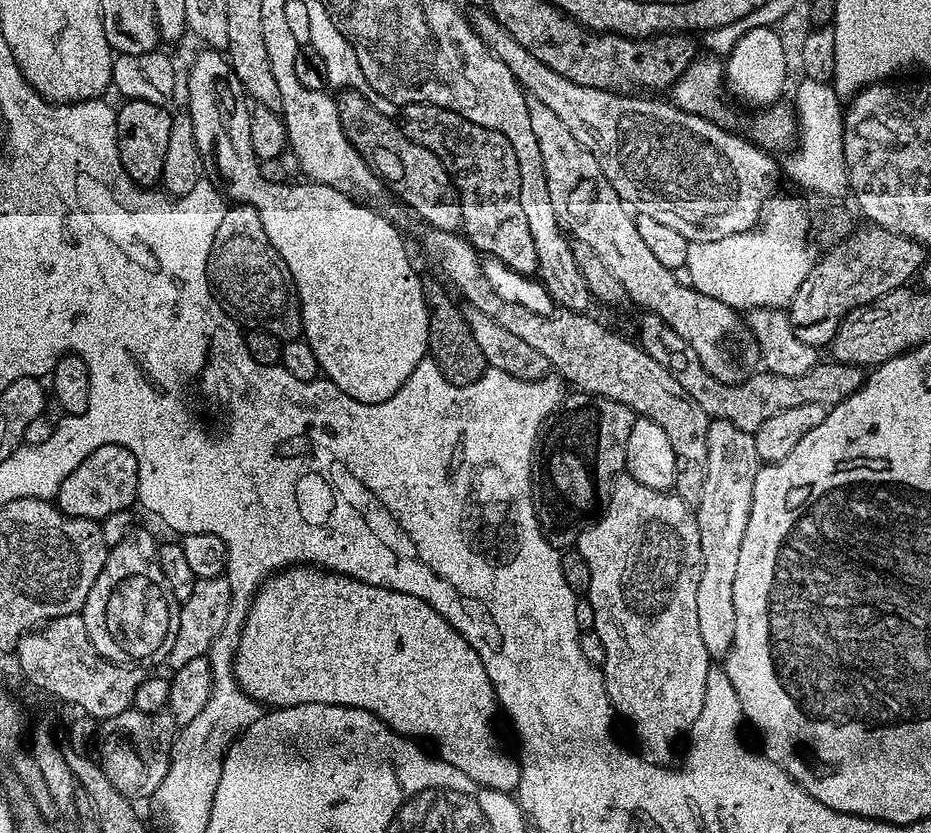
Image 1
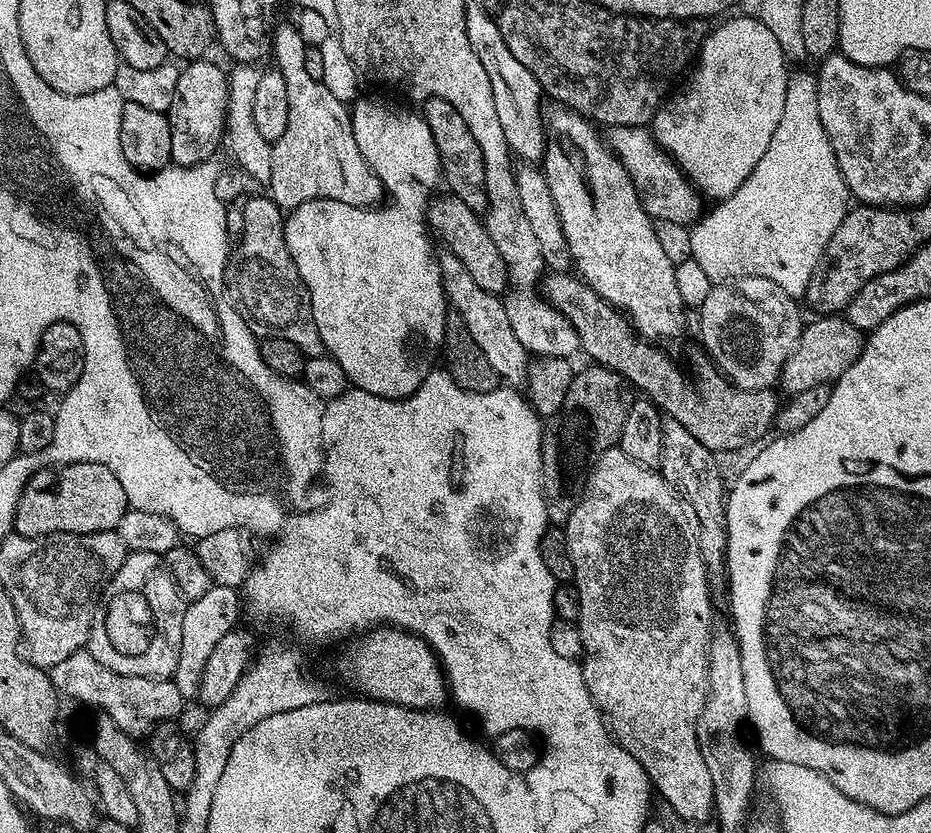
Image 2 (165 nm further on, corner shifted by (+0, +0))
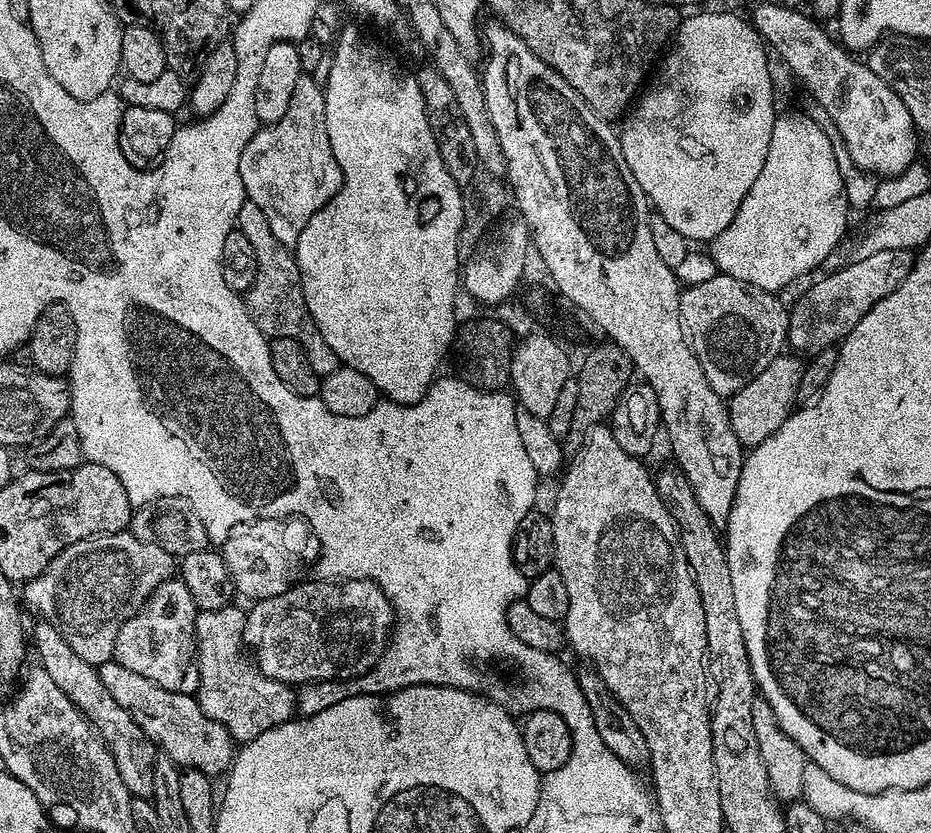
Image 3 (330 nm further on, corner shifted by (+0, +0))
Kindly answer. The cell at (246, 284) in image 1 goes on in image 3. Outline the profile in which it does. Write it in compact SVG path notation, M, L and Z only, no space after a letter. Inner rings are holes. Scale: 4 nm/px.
M250 202L244 203L236 216L239 230L250 240L257 254L257 276L252 287L246 293L248 313L258 326L258 330L271 338L294 338L302 350L306 350L306 358L310 358L310 366L321 378L329 376L335 368L341 367L339 358L326 346L326 338L318 334L318 326L314 326L314 318L310 318L310 310L306 306L306 298L302 290L302 278L296 265L293 249L289 245L278 242L270 230L270 222L266 222L266 214L258 210Z

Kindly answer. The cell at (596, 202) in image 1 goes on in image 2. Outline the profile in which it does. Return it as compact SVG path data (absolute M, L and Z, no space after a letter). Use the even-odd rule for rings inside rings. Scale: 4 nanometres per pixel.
M479 2L469 3L466 10L466 38L470 38L470 46L474 50L474 54L478 54L478 62L482 62L482 70L486 70L486 74L490 78L494 110L498 110L498 122L502 125L502 134L506 134L508 149L512 152L513 157L524 162L543 161L546 120L542 115L542 108L540 112L542 89L534 78L534 74L530 74L530 70L526 70L526 66L522 66L522 62L518 62L518 58L514 58L514 54L510 54L510 46L506 46L506 42L502 38L502 30L498 30L498 26L494 26L494 18L490 18L490 14Z

